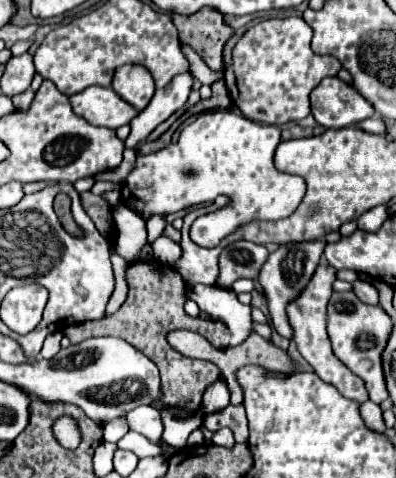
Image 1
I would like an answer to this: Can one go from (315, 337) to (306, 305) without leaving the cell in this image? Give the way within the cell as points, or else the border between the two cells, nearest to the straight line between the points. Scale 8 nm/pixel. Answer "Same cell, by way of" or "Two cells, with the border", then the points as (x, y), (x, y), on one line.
Same cell, by way of (310, 321)

